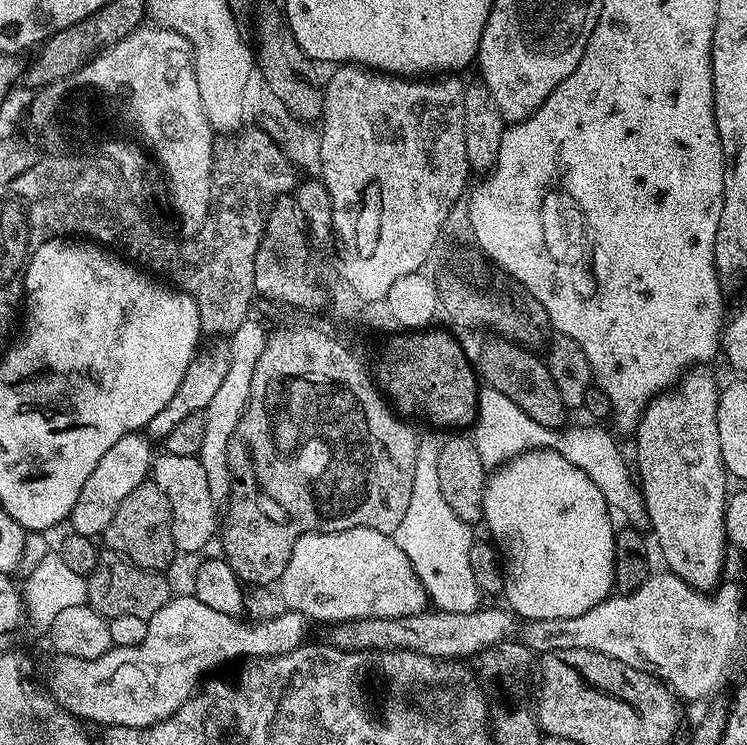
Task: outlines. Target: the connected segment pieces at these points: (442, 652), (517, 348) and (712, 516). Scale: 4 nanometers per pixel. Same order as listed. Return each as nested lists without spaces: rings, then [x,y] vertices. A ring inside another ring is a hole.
[[[481,606],[474,612],[425,610],[398,617],[359,616],[357,620],[339,621],[333,627],[336,629],[332,632],[331,643],[345,652],[403,650],[437,658],[473,658],[487,653],[487,648],[495,644],[500,646],[513,639],[518,628],[517,617],[511,611],[501,608]]]
[[[508,338],[496,339],[500,340],[494,340],[483,348],[480,364],[478,360],[478,374],[483,383],[502,394],[501,397],[514,402],[528,417],[534,418],[546,430],[561,429],[565,425],[568,409],[562,402],[547,363],[525,345]]]
[[[697,366],[689,368],[675,384],[666,392],[661,392],[659,396],[646,406],[646,410],[640,416],[639,422],[634,429],[636,436],[636,464],[640,467],[640,476],[638,472],[638,488],[642,493],[644,508],[648,511],[648,522],[651,531],[656,531],[656,544],[660,547],[660,552],[664,555],[667,571],[673,572],[678,578],[682,578],[690,587],[698,592],[711,593],[713,589],[721,583],[720,575],[724,572],[724,548],[728,544],[728,532],[724,529],[724,508],[728,505],[730,489],[730,477],[728,471],[724,469],[722,462],[722,446],[718,446],[718,398],[720,397],[720,388],[716,384],[716,376],[711,372],[711,367]]]

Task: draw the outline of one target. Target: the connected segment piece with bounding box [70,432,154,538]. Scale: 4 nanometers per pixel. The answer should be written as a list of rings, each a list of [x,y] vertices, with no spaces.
[[[131,432],[102,456],[102,462],[94,468],[94,474],[86,480],[86,486],[82,488],[82,494],[78,496],[78,502],[74,502],[74,510],[70,517],[70,524],[73,524],[75,535],[99,537],[110,526],[114,514],[118,514],[118,506],[126,502],[128,495],[149,479],[154,459],[153,441],[147,435],[140,432]]]

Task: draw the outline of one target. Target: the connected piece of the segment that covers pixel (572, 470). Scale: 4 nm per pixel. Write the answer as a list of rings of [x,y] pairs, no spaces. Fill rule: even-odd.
[[[545,446],[517,456],[487,477],[484,490],[483,523],[488,524],[491,539],[502,553],[502,596],[508,599],[507,607],[525,621],[578,618],[614,592],[617,529],[612,528],[610,505],[582,469],[550,449]]]

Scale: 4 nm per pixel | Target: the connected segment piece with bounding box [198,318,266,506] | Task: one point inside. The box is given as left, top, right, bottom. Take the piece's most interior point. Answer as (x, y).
(226, 411)

